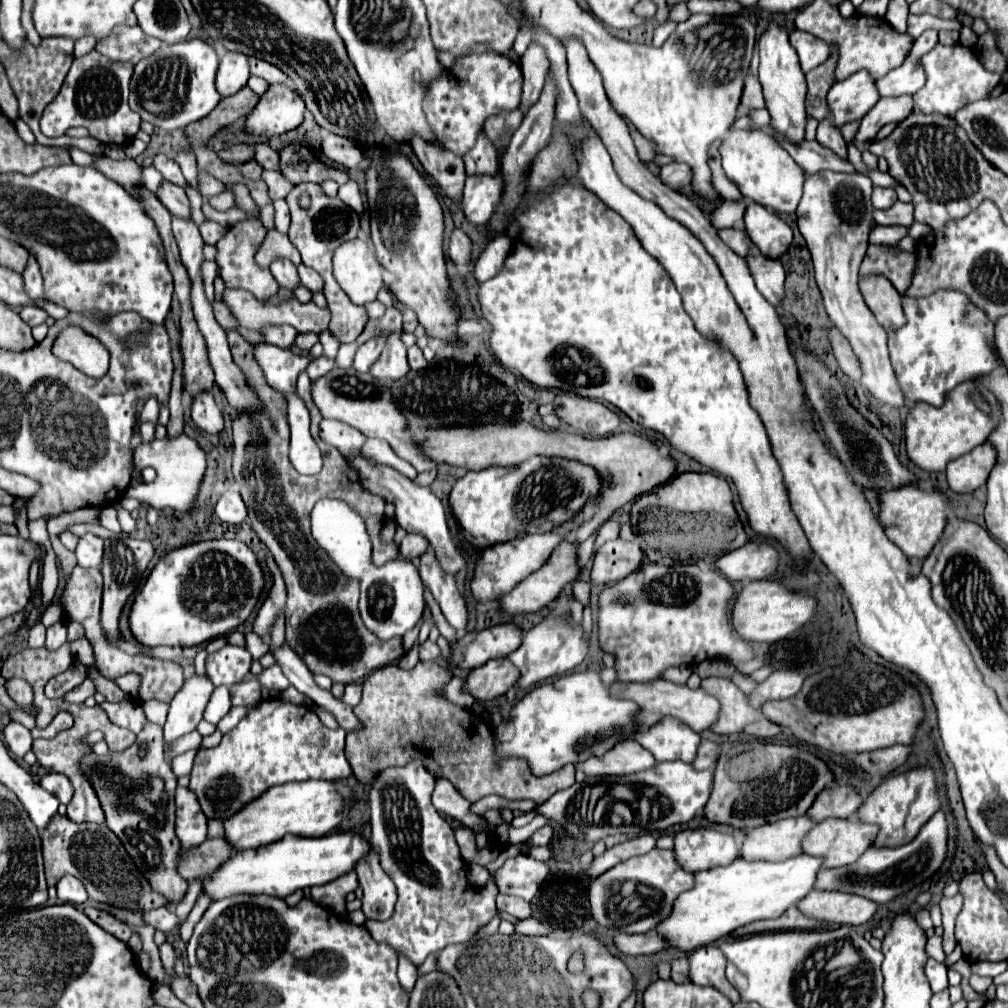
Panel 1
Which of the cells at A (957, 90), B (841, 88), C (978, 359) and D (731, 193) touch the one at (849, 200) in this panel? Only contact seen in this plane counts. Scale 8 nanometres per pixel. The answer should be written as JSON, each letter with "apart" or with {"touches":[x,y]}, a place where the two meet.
{"A":"apart","B":"apart","C":{"touches":[893,371]},"D":"apart"}

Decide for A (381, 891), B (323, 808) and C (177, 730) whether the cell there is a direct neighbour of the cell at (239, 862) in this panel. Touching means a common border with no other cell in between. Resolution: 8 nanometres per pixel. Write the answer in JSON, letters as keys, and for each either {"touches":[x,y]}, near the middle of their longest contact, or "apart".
{"A":{"touches":[361,857]},"B":{"touches":[286,835]},"C":"apart"}

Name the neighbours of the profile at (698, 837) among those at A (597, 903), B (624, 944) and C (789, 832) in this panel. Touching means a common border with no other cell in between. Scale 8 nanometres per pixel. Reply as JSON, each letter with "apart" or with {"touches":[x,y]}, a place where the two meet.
{"A":{"touches":[679,864]},"B":"apart","C":{"touches":[738,849]}}

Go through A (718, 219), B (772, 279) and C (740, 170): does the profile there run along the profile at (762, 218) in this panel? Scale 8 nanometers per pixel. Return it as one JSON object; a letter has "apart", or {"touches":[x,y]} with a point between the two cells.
{"A":{"touches":[745,207]},"B":{"touches":[766,255]},"C":{"touches":[764,206]}}

